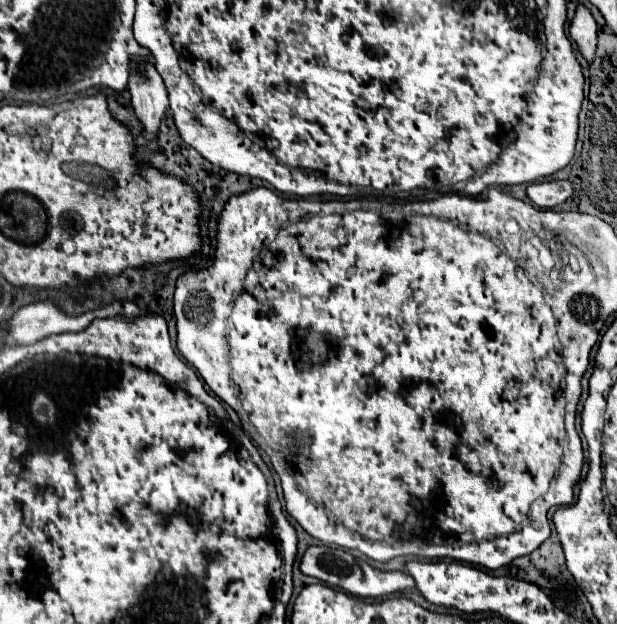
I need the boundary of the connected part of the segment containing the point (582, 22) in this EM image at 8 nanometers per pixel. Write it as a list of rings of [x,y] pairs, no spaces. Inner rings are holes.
[[[585,6],[577,8],[577,14],[571,22],[569,32],[571,32],[571,38],[577,42],[577,48],[587,60],[587,64],[591,64],[597,48],[597,24]]]

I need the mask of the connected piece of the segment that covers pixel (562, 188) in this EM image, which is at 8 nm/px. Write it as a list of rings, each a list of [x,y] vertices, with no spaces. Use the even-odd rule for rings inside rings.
[[[545,180],[527,186],[527,198],[541,210],[563,204],[571,196],[571,192],[573,186],[569,180]]]

